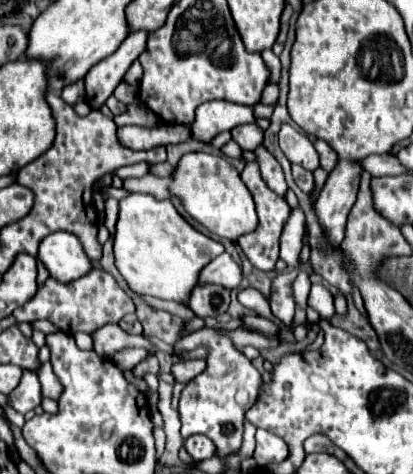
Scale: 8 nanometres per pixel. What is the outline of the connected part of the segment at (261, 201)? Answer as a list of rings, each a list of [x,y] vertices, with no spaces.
[[[246,163],[244,171],[242,171],[242,181],[244,185],[250,189],[252,197],[254,197],[254,203],[256,203],[256,209],[258,209],[258,227],[252,231],[252,233],[246,233],[238,239],[238,245],[242,247],[244,255],[248,257],[248,261],[260,269],[260,271],[272,271],[274,269],[274,263],[278,261],[278,245],[280,245],[280,235],[282,235],[282,229],[286,225],[286,219],[290,217],[290,205],[286,203],[284,197],[276,195],[274,191],[268,189],[268,185],[262,181],[260,177],[260,169],[258,169],[258,163]]]

